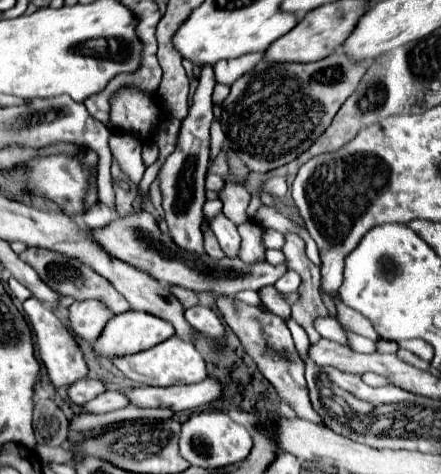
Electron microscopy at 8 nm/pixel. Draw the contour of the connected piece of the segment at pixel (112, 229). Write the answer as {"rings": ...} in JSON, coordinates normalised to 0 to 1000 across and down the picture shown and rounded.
{"rings":[[[329,441],[297,445],[283,458],[265,458],[229,483],[197,483],[197,492],[211,508],[220,508],[220,517],[243,538],[252,538],[288,559],[302,559],[306,568],[338,576],[370,601],[410,601],[410,605],[438,610],[447,618],[478,610],[478,614],[497,614],[497,618],[510,618],[524,627],[551,610],[587,614],[601,601],[619,601],[655,568],[651,551],[633,555],[633,559],[610,559],[610,551],[601,551],[601,546],[583,551],[583,555],[556,555],[542,542],[483,546],[465,534],[451,538],[451,534],[420,530],[383,500],[383,492],[370,492],[361,483],[356,462]]]}

